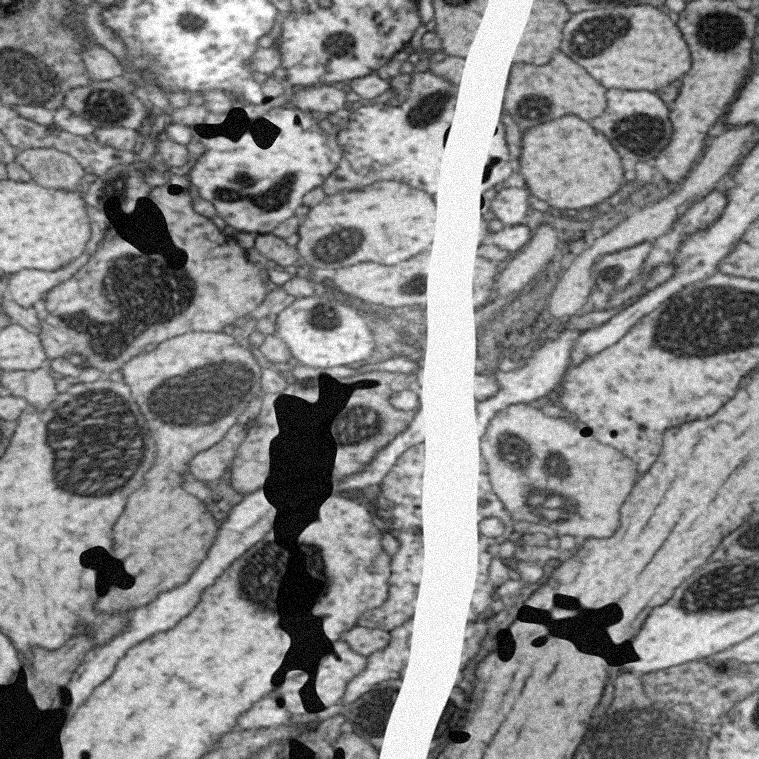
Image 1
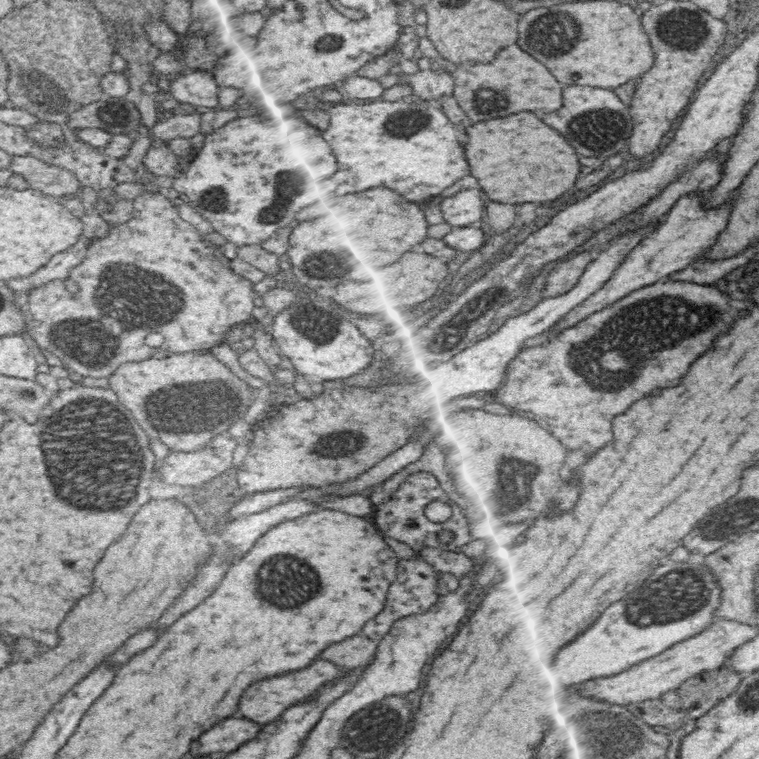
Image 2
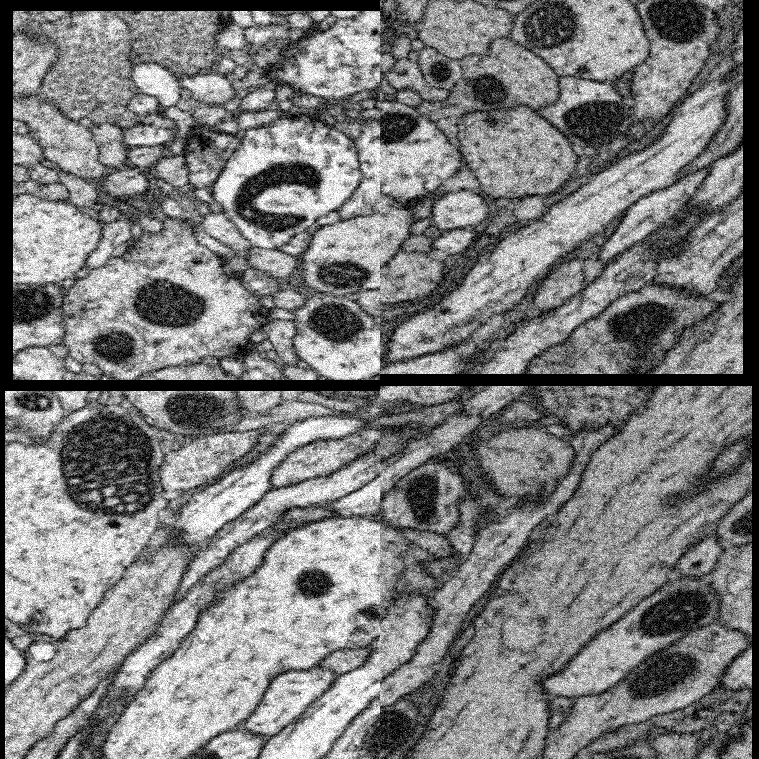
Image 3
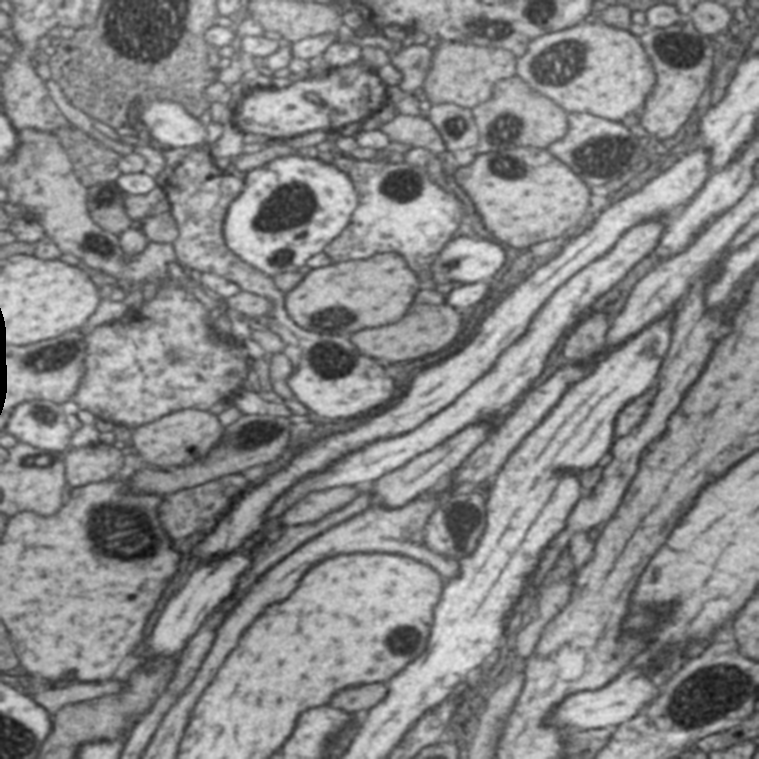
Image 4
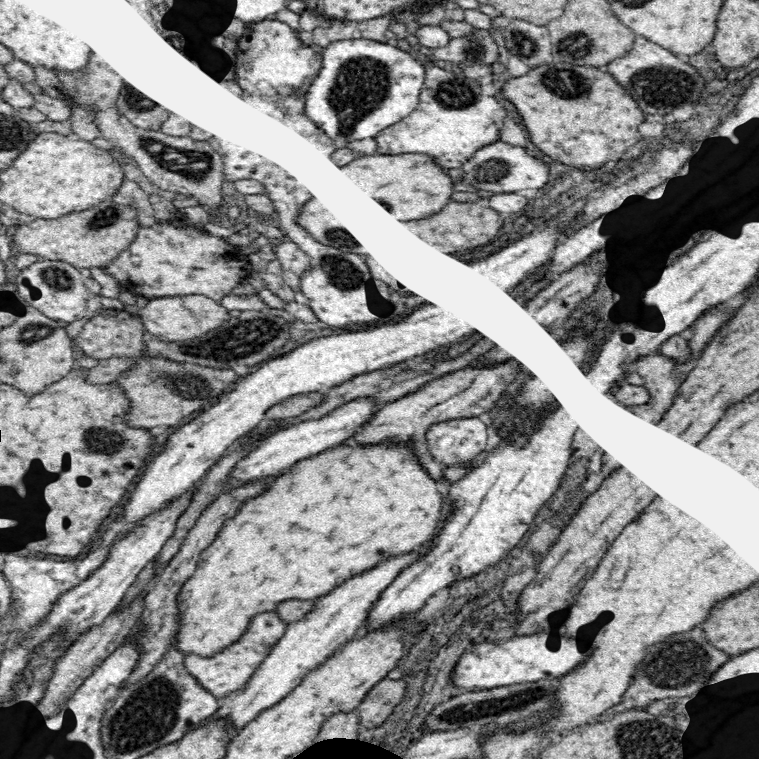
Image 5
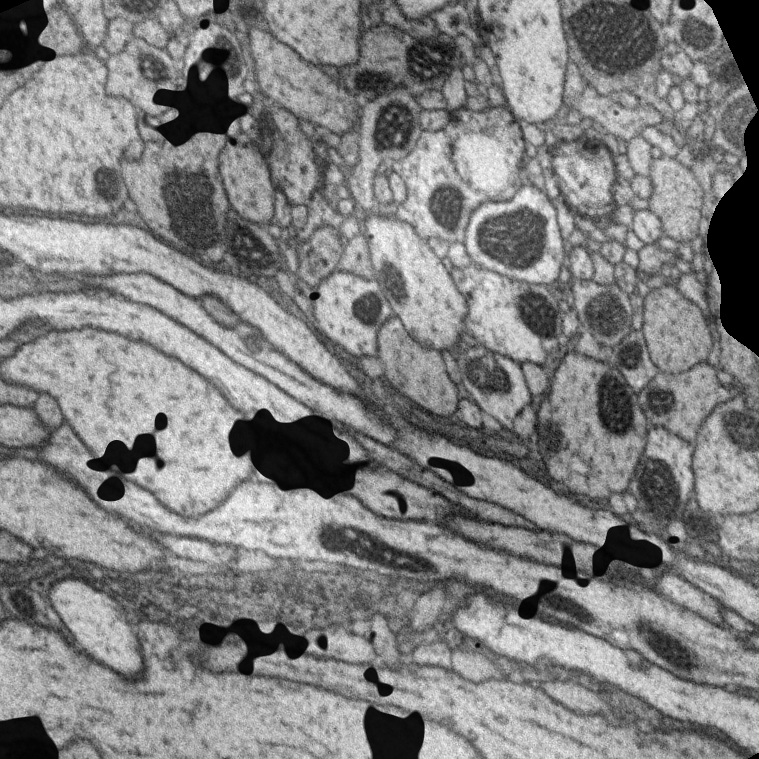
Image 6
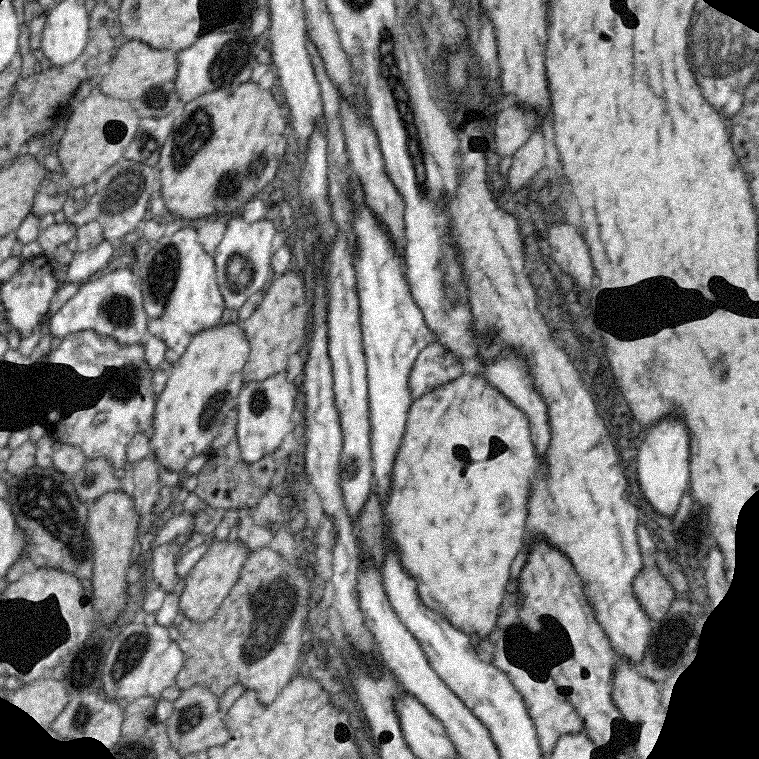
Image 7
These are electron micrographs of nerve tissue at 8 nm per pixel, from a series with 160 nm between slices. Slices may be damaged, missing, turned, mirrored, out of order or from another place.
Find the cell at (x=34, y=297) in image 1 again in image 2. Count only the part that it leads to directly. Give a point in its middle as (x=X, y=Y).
(x=59, y=265)

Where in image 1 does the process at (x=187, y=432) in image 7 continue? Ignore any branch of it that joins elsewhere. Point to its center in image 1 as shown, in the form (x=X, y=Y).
(x=387, y=223)

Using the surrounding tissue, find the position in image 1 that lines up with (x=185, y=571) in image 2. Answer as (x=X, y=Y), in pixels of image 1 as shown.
(x=181, y=561)

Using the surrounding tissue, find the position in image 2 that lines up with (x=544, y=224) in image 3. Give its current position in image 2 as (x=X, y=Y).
(x=538, y=229)

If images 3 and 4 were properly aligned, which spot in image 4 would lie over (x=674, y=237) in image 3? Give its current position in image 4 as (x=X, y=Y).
(x=701, y=267)

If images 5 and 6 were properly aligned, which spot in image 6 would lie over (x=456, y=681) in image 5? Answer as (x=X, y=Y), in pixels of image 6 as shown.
(x=74, y=611)

